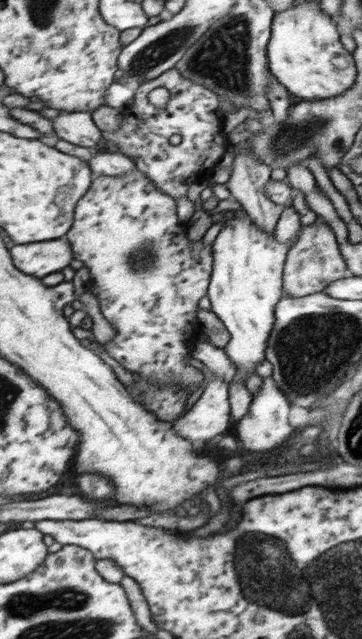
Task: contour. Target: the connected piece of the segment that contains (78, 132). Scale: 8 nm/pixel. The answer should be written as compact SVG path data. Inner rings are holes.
M64 111L54 119L56 131L62 139L72 141L82 147L96 147L105 139L104 131L96 125L91 112Z

